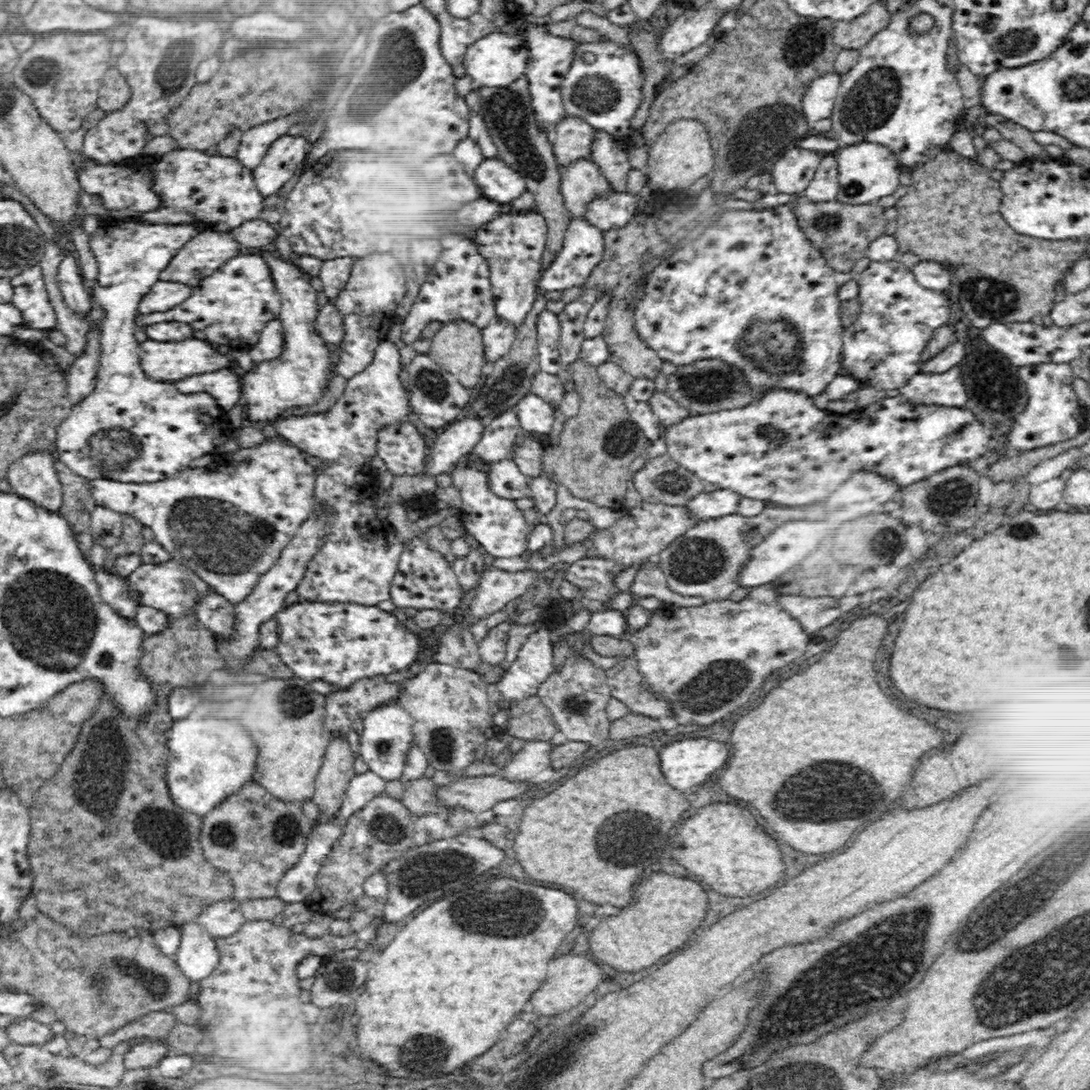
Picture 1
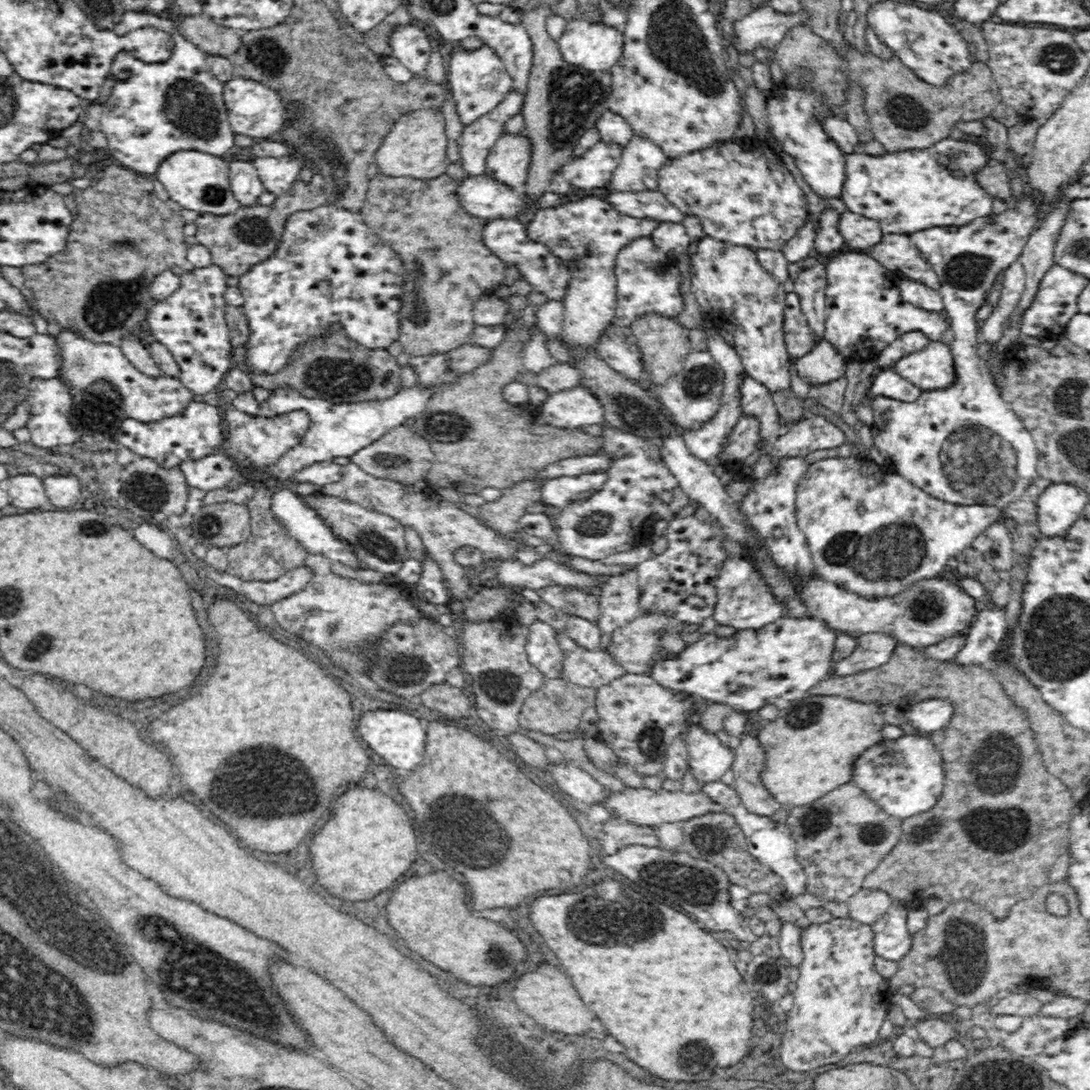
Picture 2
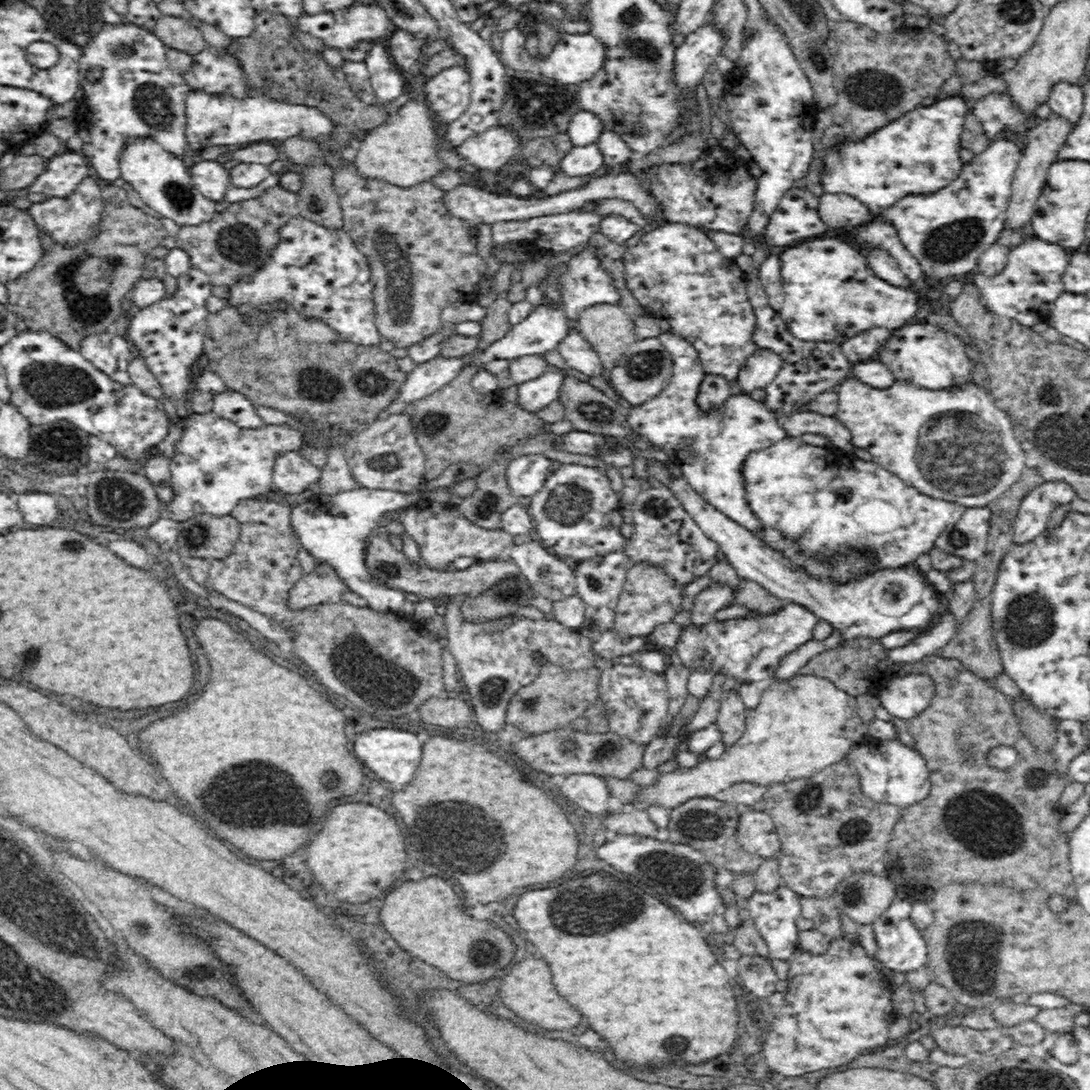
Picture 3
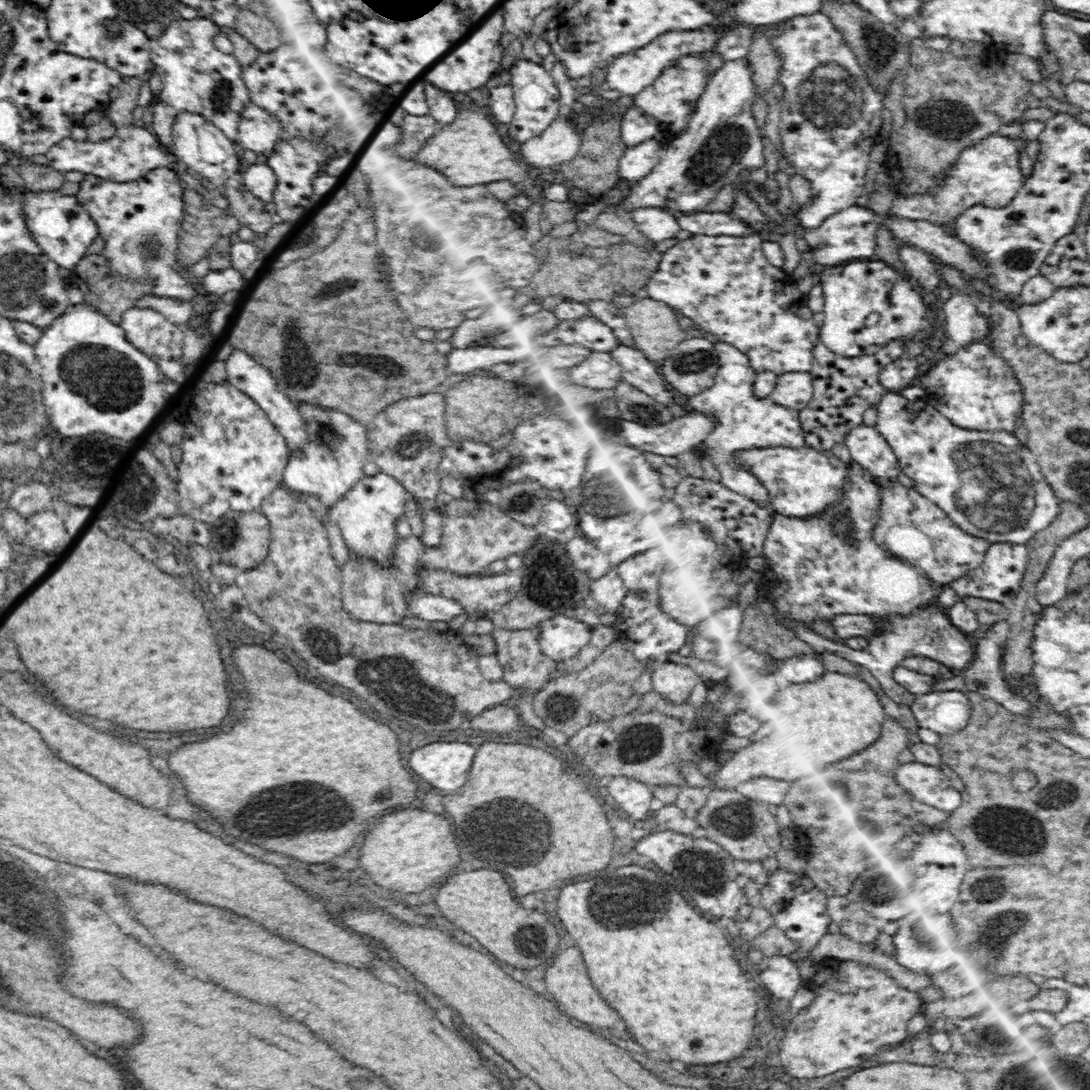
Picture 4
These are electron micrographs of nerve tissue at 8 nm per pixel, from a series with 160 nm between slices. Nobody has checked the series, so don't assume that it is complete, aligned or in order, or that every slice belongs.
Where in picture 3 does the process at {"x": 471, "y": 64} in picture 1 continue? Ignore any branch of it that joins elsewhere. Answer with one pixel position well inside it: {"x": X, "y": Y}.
{"x": 577, "y": 59}

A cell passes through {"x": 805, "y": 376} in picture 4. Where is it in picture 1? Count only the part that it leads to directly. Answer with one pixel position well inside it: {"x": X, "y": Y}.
{"x": 270, "y": 348}

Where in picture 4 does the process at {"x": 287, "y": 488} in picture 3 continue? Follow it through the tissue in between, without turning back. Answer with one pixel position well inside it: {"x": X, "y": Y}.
{"x": 244, "y": 371}

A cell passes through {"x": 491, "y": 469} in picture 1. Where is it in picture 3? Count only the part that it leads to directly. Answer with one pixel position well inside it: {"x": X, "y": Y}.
{"x": 526, "y": 474}

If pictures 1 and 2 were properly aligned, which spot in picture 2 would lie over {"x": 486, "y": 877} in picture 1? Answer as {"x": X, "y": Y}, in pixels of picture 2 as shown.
{"x": 614, "y": 884}

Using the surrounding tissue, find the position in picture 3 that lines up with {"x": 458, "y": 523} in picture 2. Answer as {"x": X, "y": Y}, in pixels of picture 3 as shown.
{"x": 443, "y": 525}

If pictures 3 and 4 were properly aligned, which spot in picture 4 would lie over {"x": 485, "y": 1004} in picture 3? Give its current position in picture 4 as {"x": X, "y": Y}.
{"x": 523, "y": 988}

